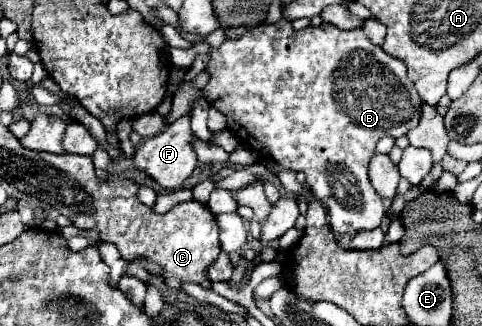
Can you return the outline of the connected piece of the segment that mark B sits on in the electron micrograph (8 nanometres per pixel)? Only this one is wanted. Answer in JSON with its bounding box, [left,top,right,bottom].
[203,18,423,234]

